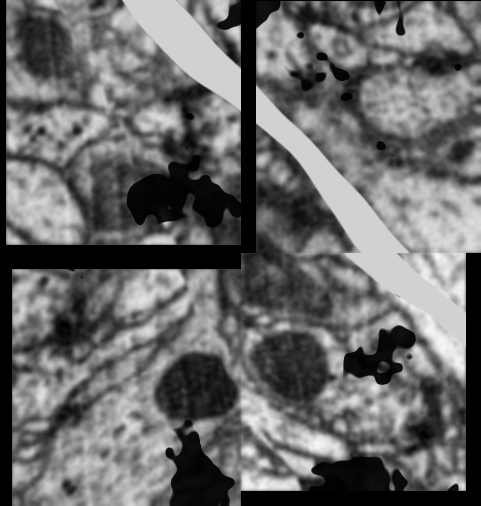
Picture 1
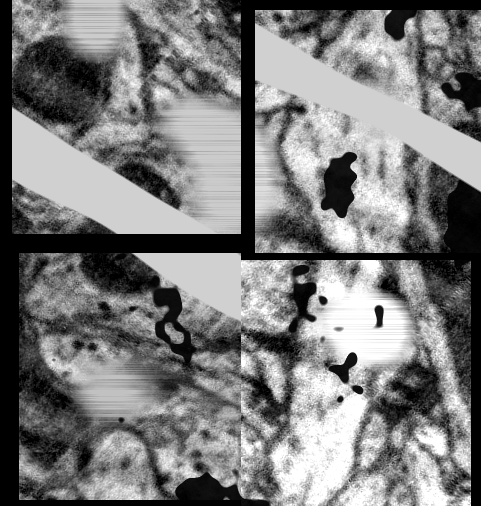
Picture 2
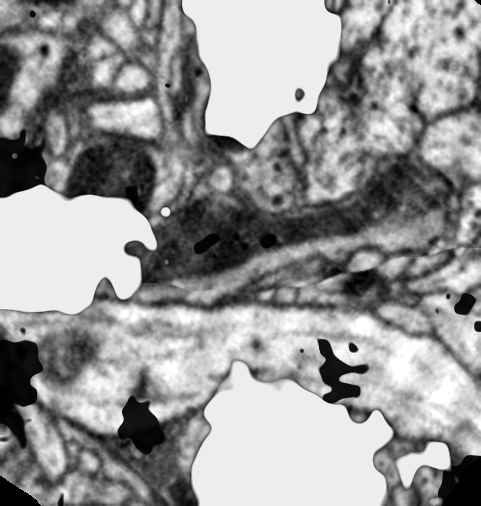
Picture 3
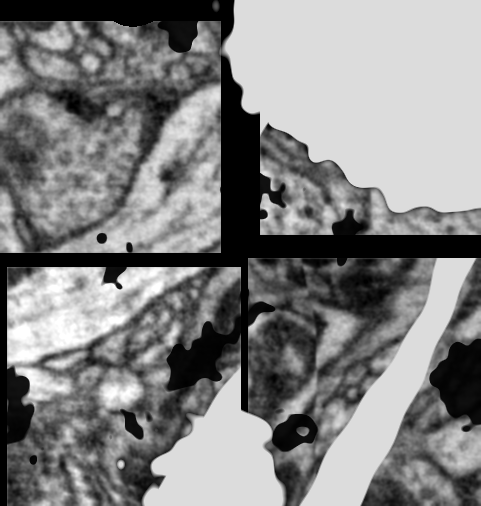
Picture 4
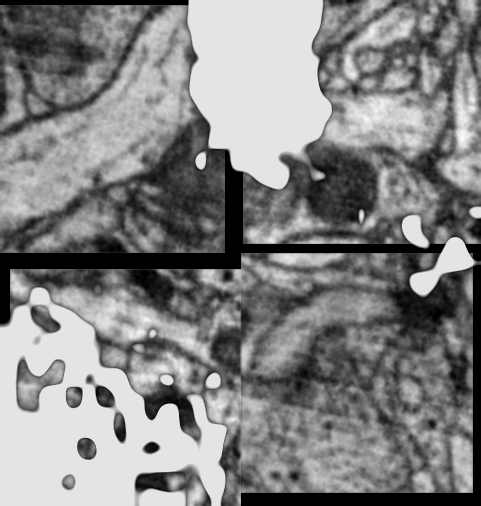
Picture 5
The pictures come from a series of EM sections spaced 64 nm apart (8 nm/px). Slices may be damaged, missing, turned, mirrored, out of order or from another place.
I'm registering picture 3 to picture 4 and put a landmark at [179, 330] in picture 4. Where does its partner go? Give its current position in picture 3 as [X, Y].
[283, 268]

